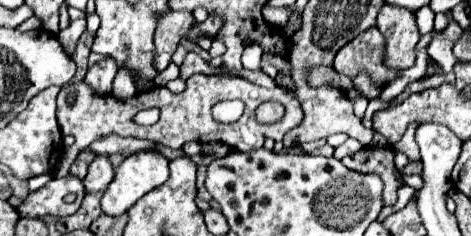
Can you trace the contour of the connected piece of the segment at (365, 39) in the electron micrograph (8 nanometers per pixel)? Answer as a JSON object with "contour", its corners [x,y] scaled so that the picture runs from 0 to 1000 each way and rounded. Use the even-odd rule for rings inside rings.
{"contour":[[[798,110],[769,136],[760,169],[743,169],[722,203],[709,246],[709,297],[743,331],[756,331],[764,297],[777,297],[798,364],[820,364],[849,322],[849,297],[815,271],[815,153],[807,153]]]}

